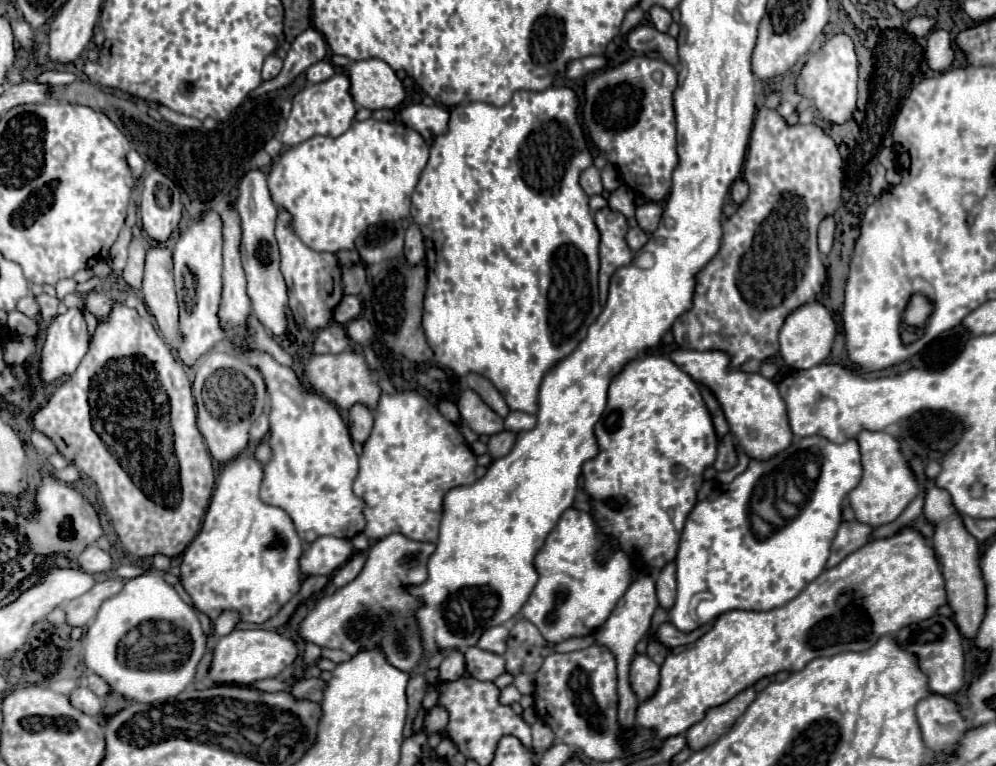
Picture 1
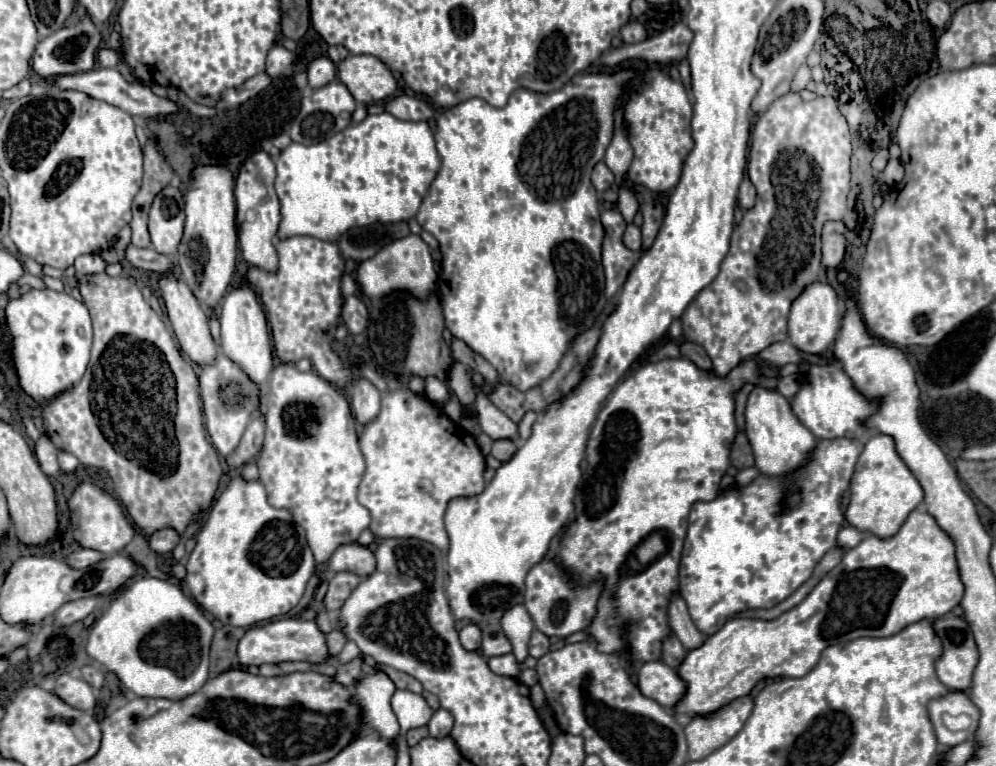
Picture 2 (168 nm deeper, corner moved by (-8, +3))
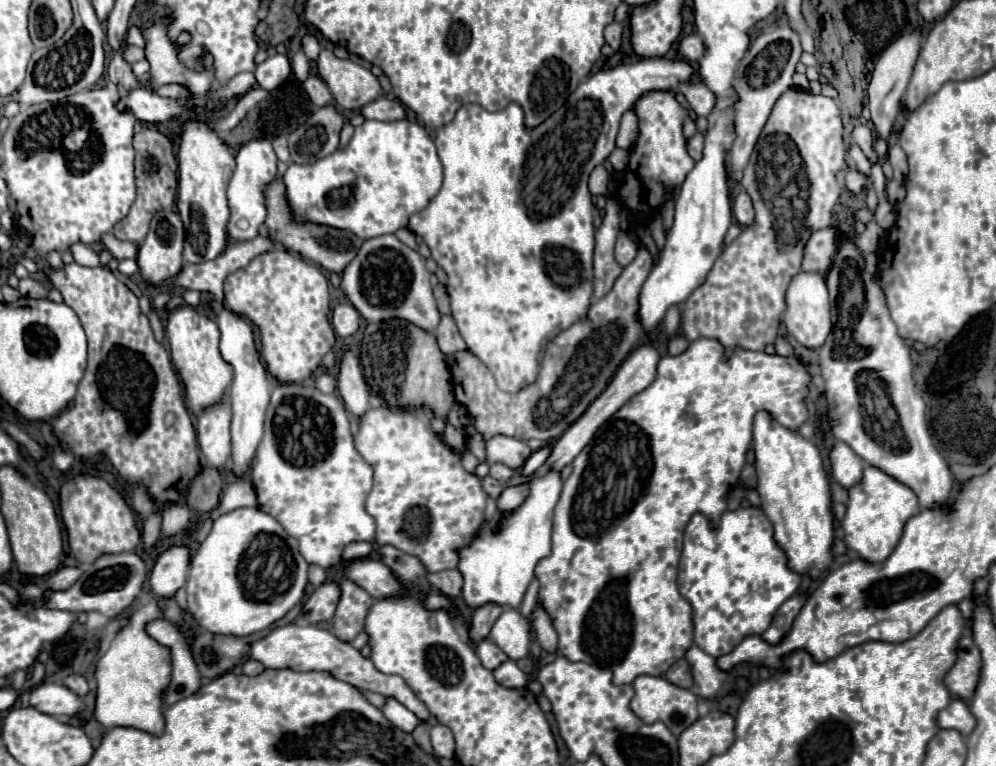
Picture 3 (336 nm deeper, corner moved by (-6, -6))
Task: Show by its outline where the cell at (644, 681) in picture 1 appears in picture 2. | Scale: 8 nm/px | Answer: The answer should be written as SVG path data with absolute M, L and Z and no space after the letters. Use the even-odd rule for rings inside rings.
M661 660L641 664L637 678L641 694L659 702L661 706L673 708L675 702L685 694L685 682L677 676L677 670Z

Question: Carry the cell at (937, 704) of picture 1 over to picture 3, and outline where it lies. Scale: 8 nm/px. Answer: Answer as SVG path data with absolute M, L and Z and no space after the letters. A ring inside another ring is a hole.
M957 697L943 711L939 711L937 723L941 729L957 729L963 735L969 735L975 727L975 719L973 719L967 703Z

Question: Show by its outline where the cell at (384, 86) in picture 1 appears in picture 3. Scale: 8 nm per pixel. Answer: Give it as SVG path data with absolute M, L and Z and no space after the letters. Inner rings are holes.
M321 49L317 57L317 75L325 81L341 109L357 111L383 95L377 77L369 69L351 59L339 59L329 49Z

